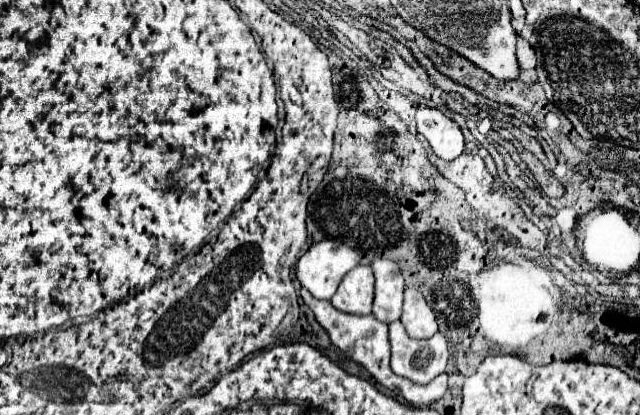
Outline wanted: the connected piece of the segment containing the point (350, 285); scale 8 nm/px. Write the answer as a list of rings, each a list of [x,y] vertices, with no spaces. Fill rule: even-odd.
[[[359,264],[349,274],[345,274],[335,296],[331,298],[331,304],[347,314],[371,314],[373,284],[375,276],[371,274],[371,266]]]

